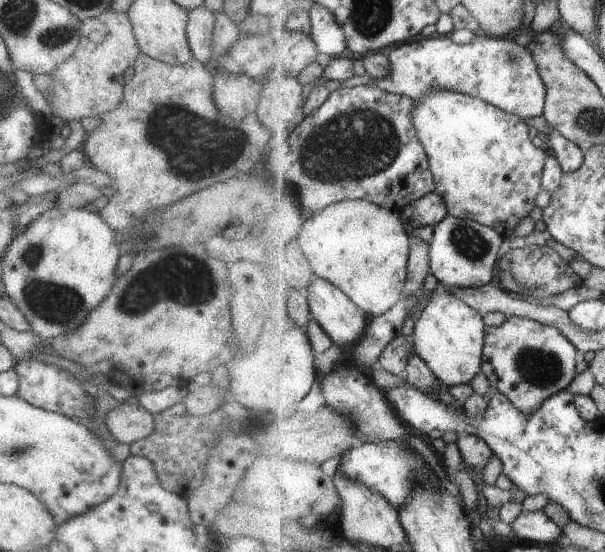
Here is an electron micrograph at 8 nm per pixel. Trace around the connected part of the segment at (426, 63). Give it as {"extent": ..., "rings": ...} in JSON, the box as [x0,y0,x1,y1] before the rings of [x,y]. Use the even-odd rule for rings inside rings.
{"extent":[373,31,547,120],"rings":[[[479,31],[471,43],[458,44],[450,41],[448,36],[428,36],[386,51],[391,61],[390,75],[376,79],[373,85],[390,93],[421,102],[438,90],[460,92],[519,115],[524,120],[542,116],[545,112],[547,87],[540,75],[536,55],[530,47],[516,45],[512,37],[497,38]]]}

